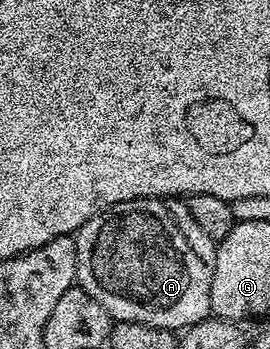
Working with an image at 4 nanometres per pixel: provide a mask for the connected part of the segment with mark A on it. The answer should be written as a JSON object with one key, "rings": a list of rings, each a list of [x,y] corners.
{"rings":[[[156,197],[153,199],[133,199],[112,205],[108,209],[98,212],[88,221],[84,221],[84,225],[80,225],[80,229],[74,235],[74,244],[76,245],[76,269],[78,270],[77,286],[86,291],[88,297],[92,297],[100,305],[104,305],[111,320],[120,323],[136,321],[149,327],[159,327],[178,333],[200,321],[211,318],[210,294],[212,293],[212,273],[216,265],[216,253],[214,252],[216,243],[215,240],[208,237],[208,233],[204,233],[204,229],[200,229],[200,225],[196,225],[196,221],[192,221],[192,213],[181,198],[170,197],[165,201]]]}

